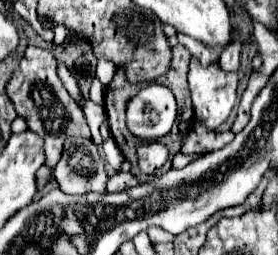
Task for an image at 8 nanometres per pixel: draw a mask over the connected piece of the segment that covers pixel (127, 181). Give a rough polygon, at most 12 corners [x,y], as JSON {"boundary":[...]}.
{"boundary":[[115,173],[107,181],[107,193],[139,185],[131,173]]}

